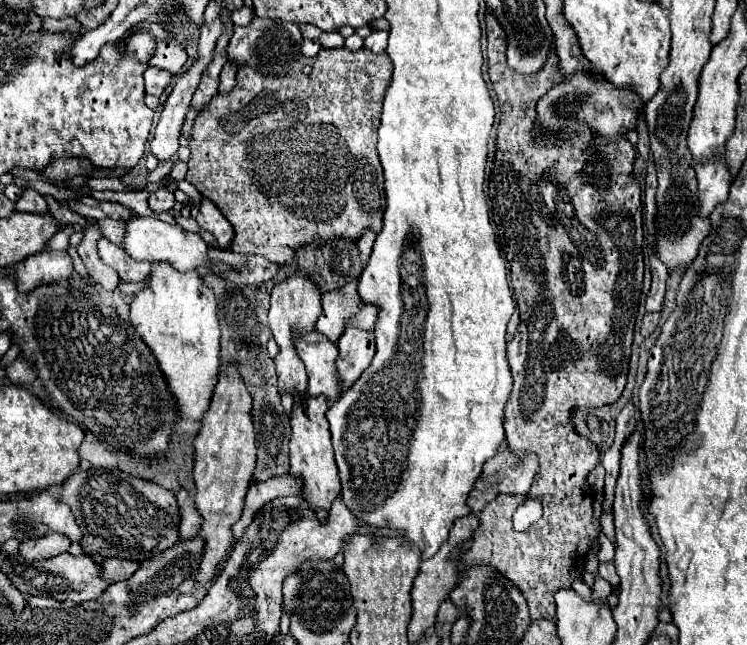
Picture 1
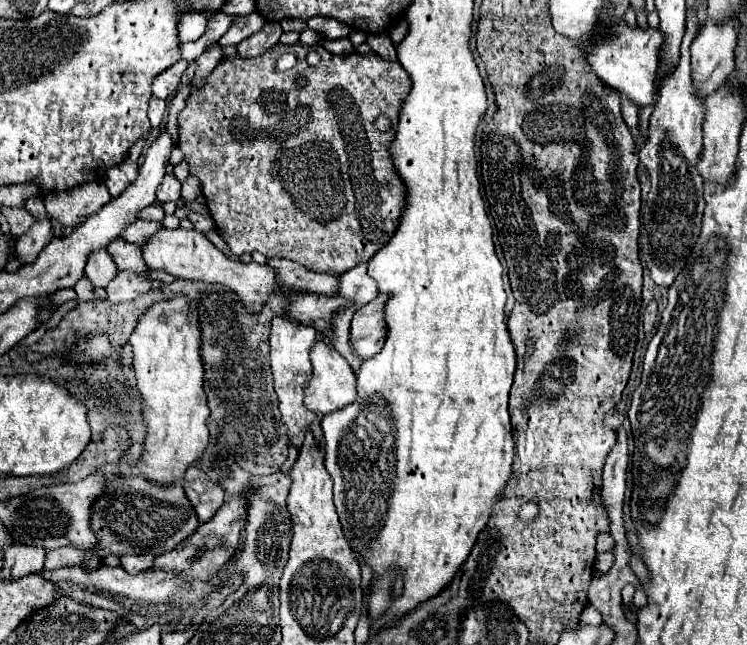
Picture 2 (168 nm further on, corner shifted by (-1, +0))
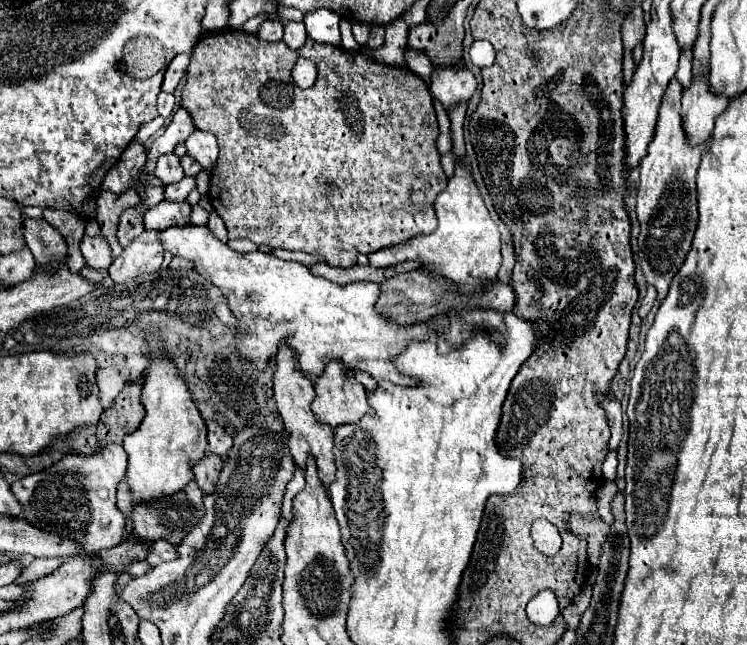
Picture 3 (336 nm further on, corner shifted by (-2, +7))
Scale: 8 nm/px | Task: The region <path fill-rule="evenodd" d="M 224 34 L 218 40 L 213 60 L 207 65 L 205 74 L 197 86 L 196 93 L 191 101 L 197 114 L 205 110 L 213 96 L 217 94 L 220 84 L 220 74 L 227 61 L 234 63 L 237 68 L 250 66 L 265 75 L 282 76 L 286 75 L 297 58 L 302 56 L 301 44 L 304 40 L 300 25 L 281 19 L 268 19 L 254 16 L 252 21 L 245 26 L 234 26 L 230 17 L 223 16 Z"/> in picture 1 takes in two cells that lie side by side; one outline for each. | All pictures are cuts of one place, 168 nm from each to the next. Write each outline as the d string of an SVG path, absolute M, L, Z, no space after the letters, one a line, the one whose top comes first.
M254 16L245 26L234 26L234 33L228 39L226 51L228 60L237 68L250 66L265 75L286 75L297 58L302 56L301 44L304 40L300 25L281 19Z
M223 16L222 20L224 20L224 34L222 34L222 37L217 42L215 51L213 52L213 60L207 65L205 74L201 78L200 84L197 86L196 93L194 93L191 101L197 114L201 113L201 110L205 110L211 99L213 99L213 96L217 94L220 84L220 74L225 63L228 61L226 45L228 44L228 39L234 33L234 23L227 16Z

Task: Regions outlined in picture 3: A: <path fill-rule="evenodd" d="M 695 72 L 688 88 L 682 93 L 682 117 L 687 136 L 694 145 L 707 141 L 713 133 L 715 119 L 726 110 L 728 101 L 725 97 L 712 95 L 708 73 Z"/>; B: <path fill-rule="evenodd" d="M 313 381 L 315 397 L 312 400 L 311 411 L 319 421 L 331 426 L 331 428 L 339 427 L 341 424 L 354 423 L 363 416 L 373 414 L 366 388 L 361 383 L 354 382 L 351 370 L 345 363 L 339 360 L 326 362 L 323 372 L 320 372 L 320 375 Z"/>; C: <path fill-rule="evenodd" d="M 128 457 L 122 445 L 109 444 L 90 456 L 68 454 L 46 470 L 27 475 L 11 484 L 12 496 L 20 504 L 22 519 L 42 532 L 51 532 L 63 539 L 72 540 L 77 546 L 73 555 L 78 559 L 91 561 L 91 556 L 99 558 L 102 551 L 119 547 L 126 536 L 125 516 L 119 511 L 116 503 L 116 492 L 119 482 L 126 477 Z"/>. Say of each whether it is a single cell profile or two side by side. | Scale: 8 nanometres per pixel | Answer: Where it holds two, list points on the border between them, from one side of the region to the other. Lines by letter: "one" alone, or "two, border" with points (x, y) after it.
A: one
B: one
C: one

